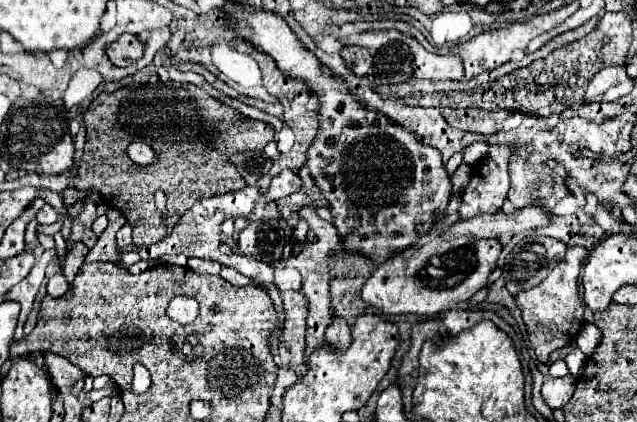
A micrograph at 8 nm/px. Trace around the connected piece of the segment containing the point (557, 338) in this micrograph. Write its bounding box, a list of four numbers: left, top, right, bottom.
[514,246,588,364]

